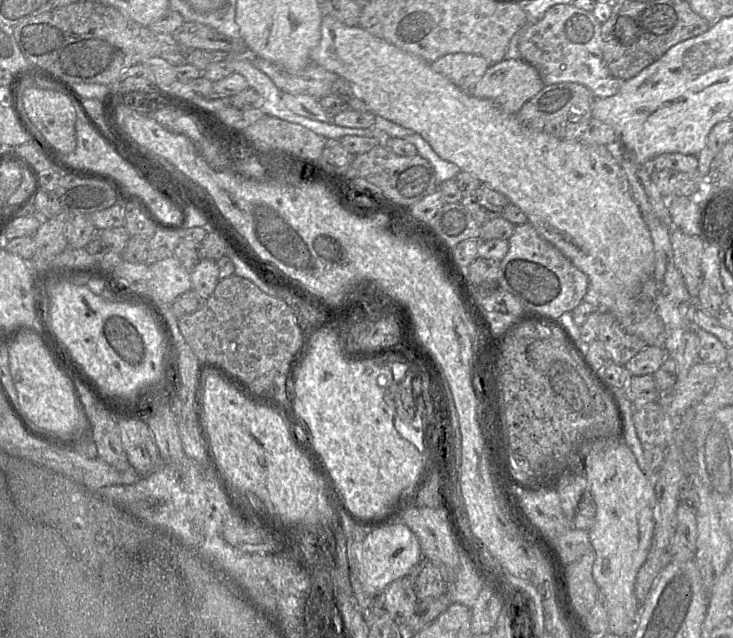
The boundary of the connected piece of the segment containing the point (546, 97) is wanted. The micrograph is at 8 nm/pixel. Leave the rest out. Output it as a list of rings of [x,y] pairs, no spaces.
[[[561,82],[545,85],[540,92],[524,103],[515,116],[527,129],[547,133],[561,140],[575,141],[580,139],[592,118],[594,100],[590,88],[579,83]]]

